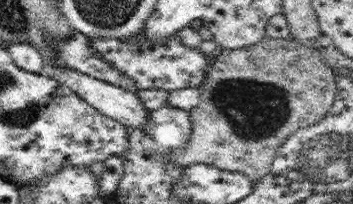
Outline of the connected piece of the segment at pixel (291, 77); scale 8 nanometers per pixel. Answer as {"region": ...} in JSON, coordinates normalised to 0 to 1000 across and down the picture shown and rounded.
{"region":[[[751,167],[725,216],[714,225],[697,225],[691,235],[618,240],[612,260],[598,279],[595,319],[589,324],[592,363],[569,422],[569,480],[567,510],[538,539],[541,603],[544,603],[544,657],[533,676],[533,696],[507,716],[501,735],[487,735],[470,750],[470,770],[513,819],[538,814],[544,804],[595,804],[615,814],[623,833],[646,833],[652,843],[686,848],[714,877],[739,877],[745,863],[765,843],[776,765],[785,735],[802,711],[799,696],[810,686],[824,657],[833,657],[839,637],[856,623],[875,623],[890,603],[907,598],[924,549],[935,539],[949,471],[955,461],[955,417],[949,402],[949,353],[932,324],[921,324],[921,309],[907,289],[898,250],[867,235],[858,216],[850,216],[833,186],[771,186]]]}

